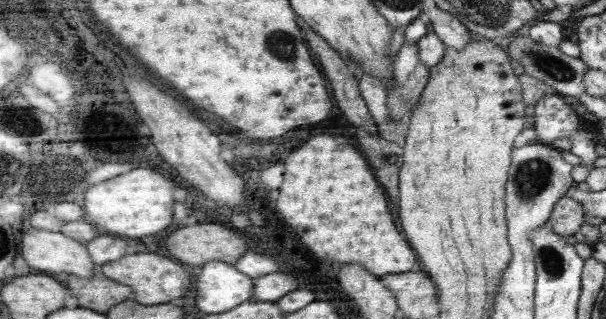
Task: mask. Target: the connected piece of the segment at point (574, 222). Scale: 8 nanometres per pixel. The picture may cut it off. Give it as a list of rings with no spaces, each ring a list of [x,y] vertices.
[[[566,196],[558,201],[548,222],[558,235],[574,235],[585,223],[584,214],[578,197]]]

